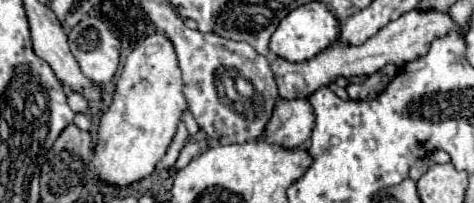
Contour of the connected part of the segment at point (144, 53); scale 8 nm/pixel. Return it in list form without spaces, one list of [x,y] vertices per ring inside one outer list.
[[[161,32],[149,34],[125,58],[113,104],[101,116],[99,142],[91,160],[97,176],[117,186],[129,186],[149,176],[165,156],[185,110],[187,102],[173,42]]]

